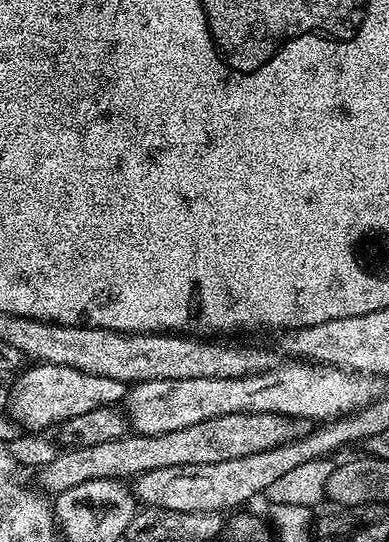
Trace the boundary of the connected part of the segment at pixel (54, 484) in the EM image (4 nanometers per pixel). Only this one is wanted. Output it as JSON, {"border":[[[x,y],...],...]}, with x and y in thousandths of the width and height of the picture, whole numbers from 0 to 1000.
{"border":[[[599,762],[542,769],[542,777],[512,777],[512,784],[481,784],[481,792],[450,792],[450,799],[324,799],[311,810],[265,814],[265,821],[159,830],[141,851],[100,863],[90,891],[118,915],[144,917],[172,902],[193,902],[193,895],[213,895],[213,887],[342,887],[352,878],[398,865],[440,865],[450,858],[553,858],[553,851],[645,843],[645,836],[676,836],[776,810],[797,793],[792,773],[761,773],[717,762]]]}

